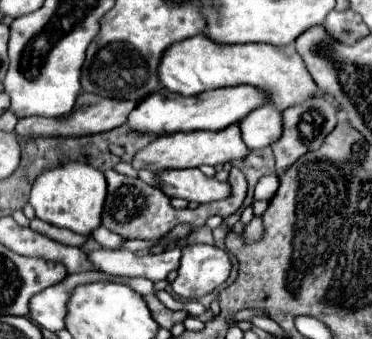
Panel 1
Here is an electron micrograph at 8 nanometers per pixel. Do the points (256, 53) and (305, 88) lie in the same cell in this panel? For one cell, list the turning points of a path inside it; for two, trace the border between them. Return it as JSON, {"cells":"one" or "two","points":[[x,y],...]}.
{"cells":"one","points":[[299,89]]}

